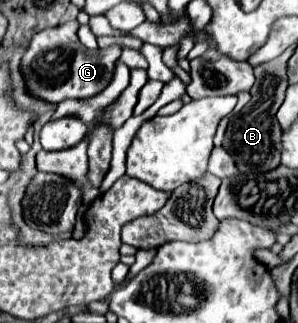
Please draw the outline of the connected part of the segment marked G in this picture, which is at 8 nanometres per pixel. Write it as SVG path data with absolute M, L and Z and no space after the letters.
M67 21L57 27L43 29L33 37L27 53L23 55L23 73L29 83L29 89L33 95L47 99L51 103L59 103L63 99L85 99L93 97L105 85L109 85L113 77L113 67L115 61L121 55L121 47L111 45L107 49L87 49L77 37L79 23L77 21Z

